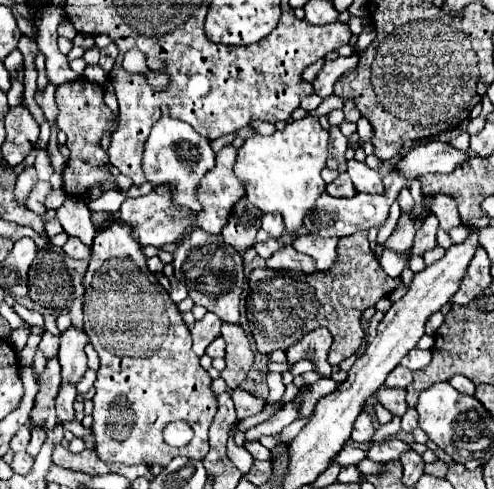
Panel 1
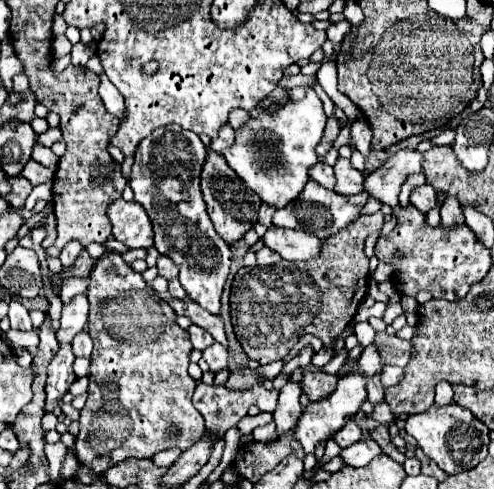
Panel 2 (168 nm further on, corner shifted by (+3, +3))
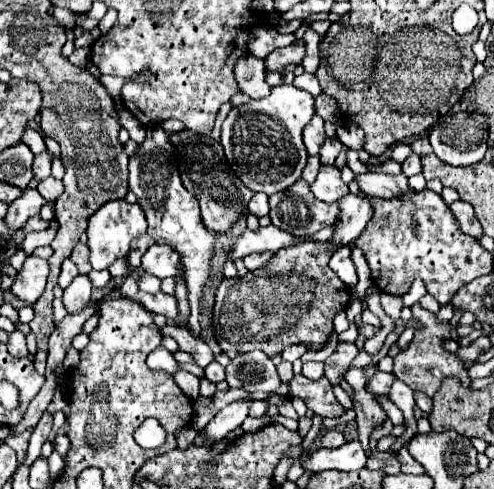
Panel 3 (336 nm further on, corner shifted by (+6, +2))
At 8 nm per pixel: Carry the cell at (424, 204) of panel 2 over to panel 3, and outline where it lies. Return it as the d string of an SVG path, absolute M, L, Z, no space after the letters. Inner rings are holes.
M357 174L361 190L365 190L369 196L379 198L403 198L407 194L415 194L415 190L409 186L409 178L405 174Z

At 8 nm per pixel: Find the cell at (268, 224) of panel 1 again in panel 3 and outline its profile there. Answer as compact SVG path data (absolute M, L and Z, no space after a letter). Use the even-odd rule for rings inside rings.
M255 194L251 198L251 202L249 202L249 212L255 214L257 218L267 216L267 212L269 212L269 200L267 200L267 196L265 194Z

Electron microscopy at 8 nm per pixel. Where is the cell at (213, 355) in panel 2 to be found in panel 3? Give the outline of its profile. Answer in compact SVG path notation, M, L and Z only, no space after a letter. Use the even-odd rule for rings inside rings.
M211 362L207 368L205 368L205 378L209 378L211 382L221 382L225 380L225 368L219 364L219 362Z

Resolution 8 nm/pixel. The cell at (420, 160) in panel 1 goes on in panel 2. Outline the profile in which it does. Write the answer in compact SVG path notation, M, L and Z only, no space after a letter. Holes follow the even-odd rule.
M400 149L380 169L364 179L364 191L376 201L396 207L400 185L406 181L408 175L420 173L420 169L422 153L418 153L416 149Z

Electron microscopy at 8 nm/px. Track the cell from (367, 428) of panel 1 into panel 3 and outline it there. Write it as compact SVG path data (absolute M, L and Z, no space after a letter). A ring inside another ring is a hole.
M329 430L329 432L323 434L321 444L323 444L325 448L339 448L339 446L345 444L345 436L343 436L341 432L337 432L337 430Z

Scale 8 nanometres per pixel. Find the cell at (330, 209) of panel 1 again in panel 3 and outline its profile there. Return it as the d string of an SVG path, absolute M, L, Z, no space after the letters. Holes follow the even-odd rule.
M305 180L295 182L289 190L269 196L271 224L293 234L313 236L325 226L331 226L339 216L339 204L317 200Z

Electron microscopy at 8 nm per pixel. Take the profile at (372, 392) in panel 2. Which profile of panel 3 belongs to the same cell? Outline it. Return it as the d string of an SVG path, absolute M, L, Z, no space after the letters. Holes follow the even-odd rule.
M339 344L337 350L325 360L325 376L335 386L341 386L345 374L351 370L353 360L359 356L359 348L355 344Z

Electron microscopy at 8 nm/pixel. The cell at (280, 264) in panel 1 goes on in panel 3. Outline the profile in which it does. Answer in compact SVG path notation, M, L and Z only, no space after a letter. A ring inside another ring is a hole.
M261 252L261 254L249 254L249 256L245 256L243 262L245 262L247 270L257 270L257 268L269 264L271 258L273 258L273 254L265 254L265 252Z

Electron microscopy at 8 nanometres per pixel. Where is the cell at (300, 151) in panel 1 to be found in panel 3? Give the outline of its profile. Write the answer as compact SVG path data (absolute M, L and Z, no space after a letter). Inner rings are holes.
M279 84L271 94L261 100L231 108L221 128L221 146L241 182L253 190L273 196L293 186L305 168L307 150L303 144L303 128L315 116L315 98L293 84ZM275 178L275 180L255 180Z

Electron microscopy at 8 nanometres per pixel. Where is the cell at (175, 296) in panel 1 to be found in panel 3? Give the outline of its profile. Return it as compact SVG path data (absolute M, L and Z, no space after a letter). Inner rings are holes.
M153 244L145 256L141 266L157 276L157 278L167 278L167 276L175 276L177 274L177 252L171 246L161 246L161 244Z

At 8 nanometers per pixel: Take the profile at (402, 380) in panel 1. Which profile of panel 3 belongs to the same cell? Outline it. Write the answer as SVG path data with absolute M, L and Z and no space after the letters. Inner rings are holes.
M377 372L371 382L367 384L367 388L375 394L389 394L389 388L391 384L395 382L395 374L389 374L389 372Z

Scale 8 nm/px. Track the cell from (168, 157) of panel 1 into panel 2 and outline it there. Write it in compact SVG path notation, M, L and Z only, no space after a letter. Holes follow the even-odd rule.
M174 125L158 127L140 141L128 185L132 185L134 201L146 209L152 221L154 247L160 251L160 255L168 255L174 263L178 263L178 279L188 297L200 303L206 311L216 313L220 311L220 295L228 279L232 251L228 243L224 243L224 239L214 231L214 225L206 213L200 191L200 169L204 159L206 147L196 133ZM166 131L174 137L172 145L166 145Z

